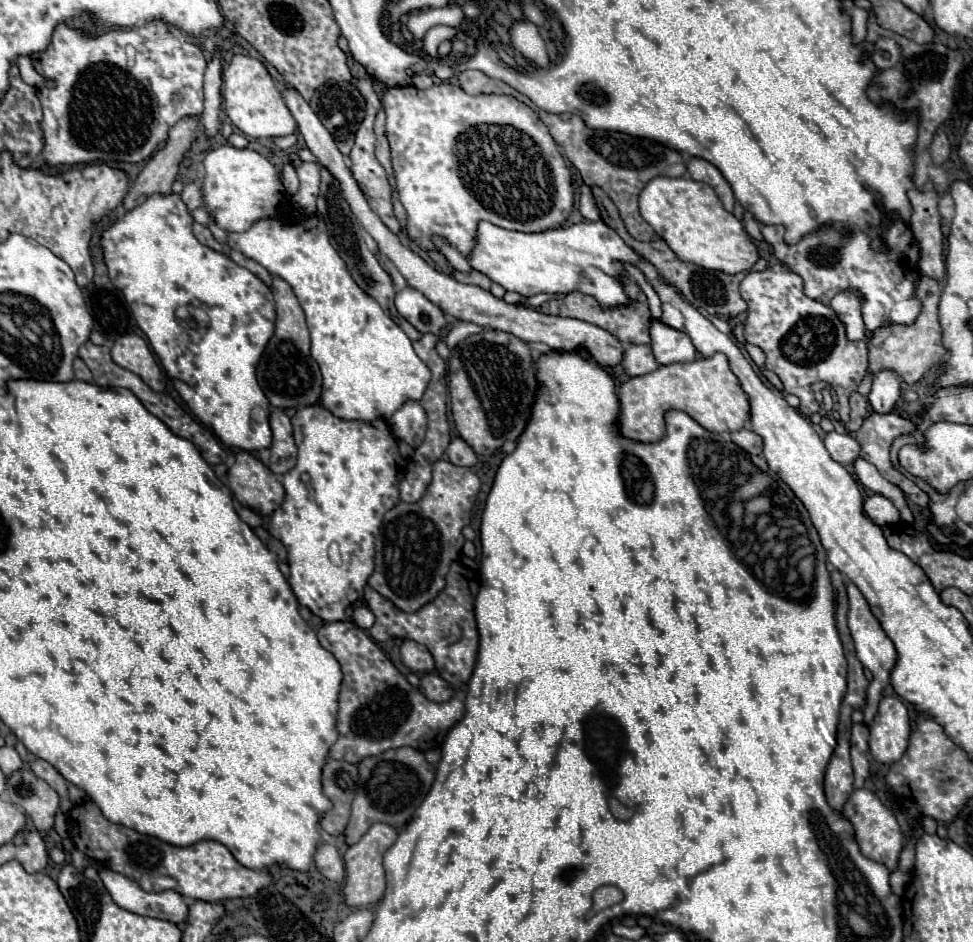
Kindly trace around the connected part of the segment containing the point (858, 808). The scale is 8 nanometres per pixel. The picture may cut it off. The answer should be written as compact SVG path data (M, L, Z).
M854 790L852 796L848 798L842 814L846 816L846 820L854 826L854 832L856 832L856 842L860 846L860 852L874 860L874 862L880 862L884 864L888 870L894 870L896 864L898 864L898 856L900 856L900 850L902 850L902 844L904 844L904 836L900 832L900 826L892 814L890 808L886 808L878 796L874 796L870 790Z

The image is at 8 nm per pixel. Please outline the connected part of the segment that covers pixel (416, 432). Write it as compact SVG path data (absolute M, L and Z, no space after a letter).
M408 400L392 418L390 418L390 430L404 440L406 444L410 444L412 448L420 446L424 442L426 430L428 430L428 420L426 420L426 412L424 408L414 402Z

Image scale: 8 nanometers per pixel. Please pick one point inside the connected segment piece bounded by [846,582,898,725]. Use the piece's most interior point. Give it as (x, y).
(874, 649)

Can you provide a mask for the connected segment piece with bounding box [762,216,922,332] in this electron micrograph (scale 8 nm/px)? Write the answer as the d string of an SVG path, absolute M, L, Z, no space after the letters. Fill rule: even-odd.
M886 216L880 222L878 226L880 242L882 242L880 248L872 246L874 240L868 234L870 228L872 224L868 224L868 228L858 228L858 226L836 228L832 224L824 224L804 234L800 242L786 244L784 226L762 224L762 236L768 244L772 244L776 258L802 276L806 296L830 304L830 300L838 292L856 288L864 296L862 316L870 332L894 324L910 326L916 322L922 310L922 302L916 298L916 282L920 278L920 268L918 268L920 244L914 238L912 228L898 218Z

